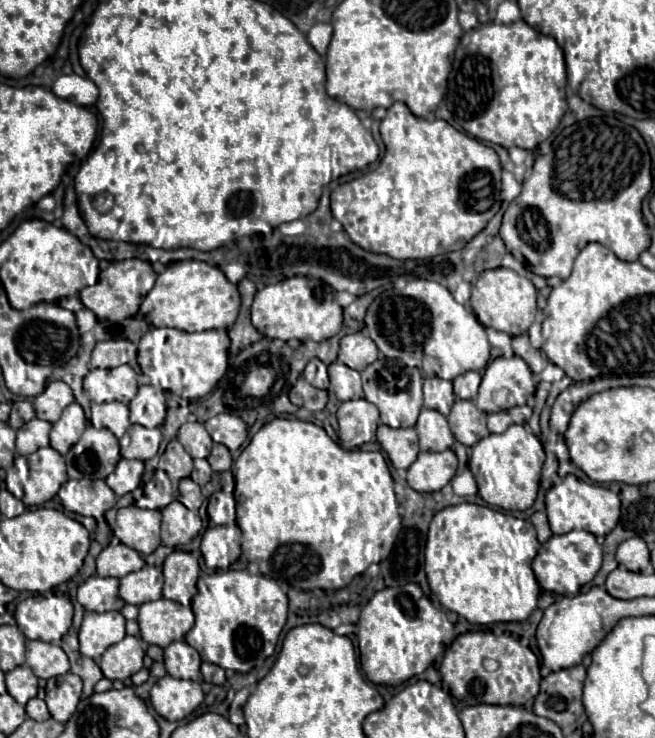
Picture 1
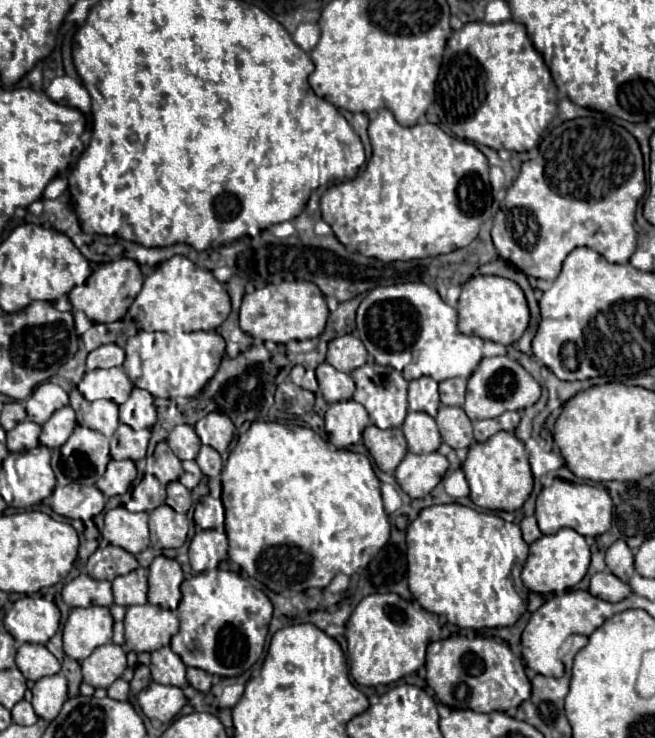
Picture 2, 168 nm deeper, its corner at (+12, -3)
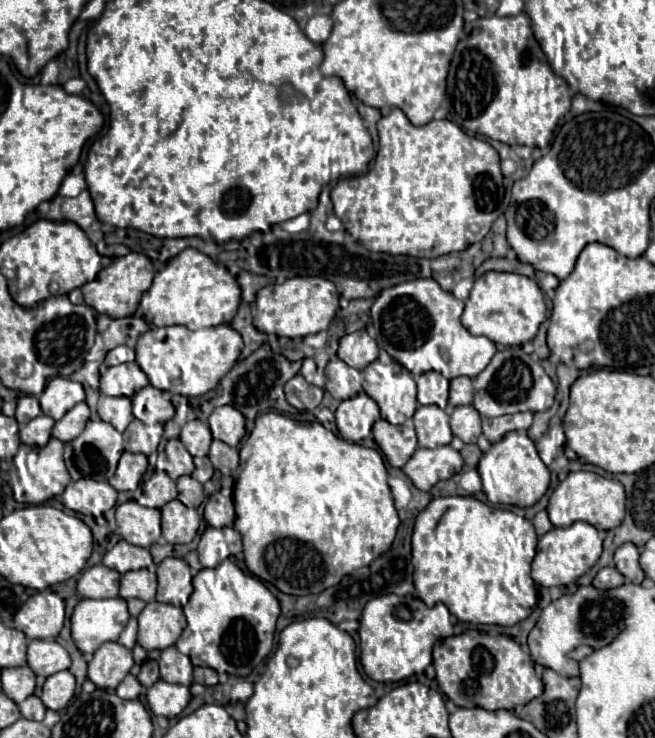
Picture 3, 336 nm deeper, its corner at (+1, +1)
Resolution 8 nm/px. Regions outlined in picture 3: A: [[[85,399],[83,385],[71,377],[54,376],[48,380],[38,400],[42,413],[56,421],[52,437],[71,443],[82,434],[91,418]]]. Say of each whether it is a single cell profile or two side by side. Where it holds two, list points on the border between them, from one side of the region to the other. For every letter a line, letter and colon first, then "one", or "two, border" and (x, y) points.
A: two, border (84, 401), (71, 407), (56, 421)

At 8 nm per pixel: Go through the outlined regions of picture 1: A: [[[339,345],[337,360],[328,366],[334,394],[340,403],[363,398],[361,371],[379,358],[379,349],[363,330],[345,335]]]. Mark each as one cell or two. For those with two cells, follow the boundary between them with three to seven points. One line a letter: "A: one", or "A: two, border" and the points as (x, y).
A: two, border (337, 360), (349, 366), (360, 372)

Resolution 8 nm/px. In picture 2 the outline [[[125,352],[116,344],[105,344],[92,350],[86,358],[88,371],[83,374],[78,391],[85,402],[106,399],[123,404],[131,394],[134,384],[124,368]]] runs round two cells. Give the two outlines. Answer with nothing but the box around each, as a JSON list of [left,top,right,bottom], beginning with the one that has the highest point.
[[86,343,125,370],[77,368,134,404]]

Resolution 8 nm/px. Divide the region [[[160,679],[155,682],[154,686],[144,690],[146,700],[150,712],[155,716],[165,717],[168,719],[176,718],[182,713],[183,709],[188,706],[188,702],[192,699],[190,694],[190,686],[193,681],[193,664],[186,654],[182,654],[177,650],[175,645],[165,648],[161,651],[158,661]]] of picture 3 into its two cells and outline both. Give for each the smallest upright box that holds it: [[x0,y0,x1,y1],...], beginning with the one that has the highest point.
[[158,645,193,687],[144,679,192,719]]

